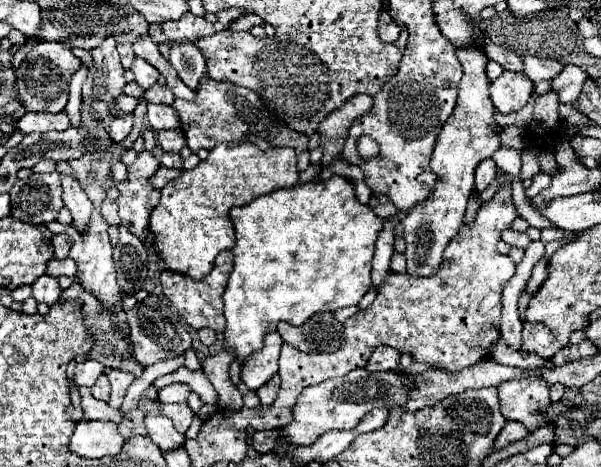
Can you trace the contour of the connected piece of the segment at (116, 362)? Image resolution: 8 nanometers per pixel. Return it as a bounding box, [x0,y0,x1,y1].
[58,275,144,377]

